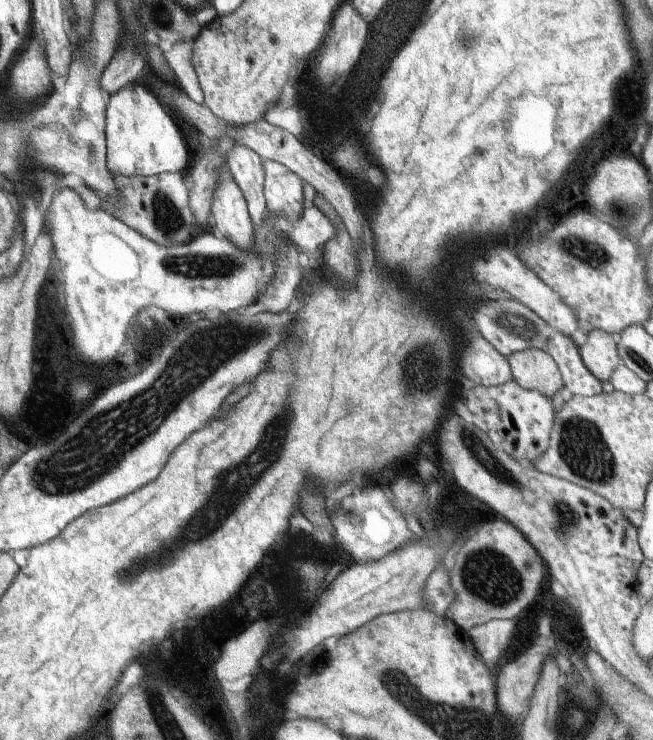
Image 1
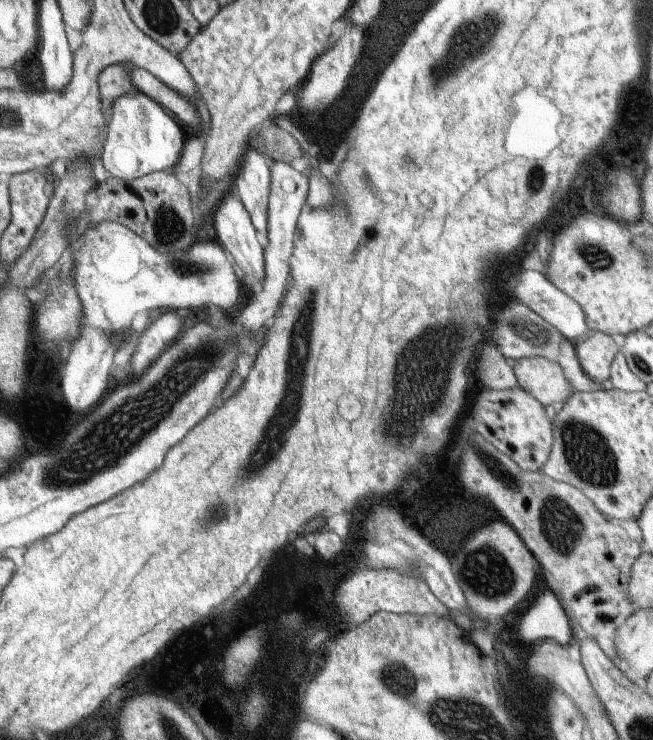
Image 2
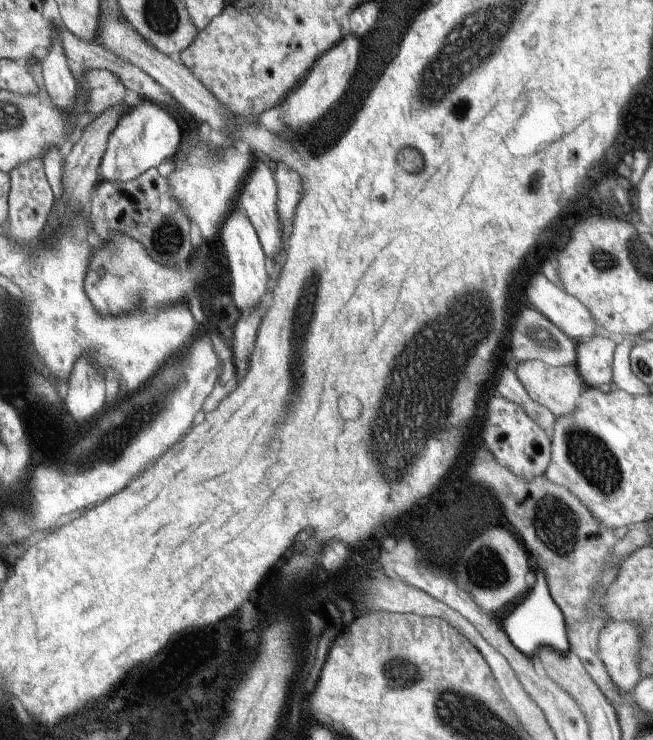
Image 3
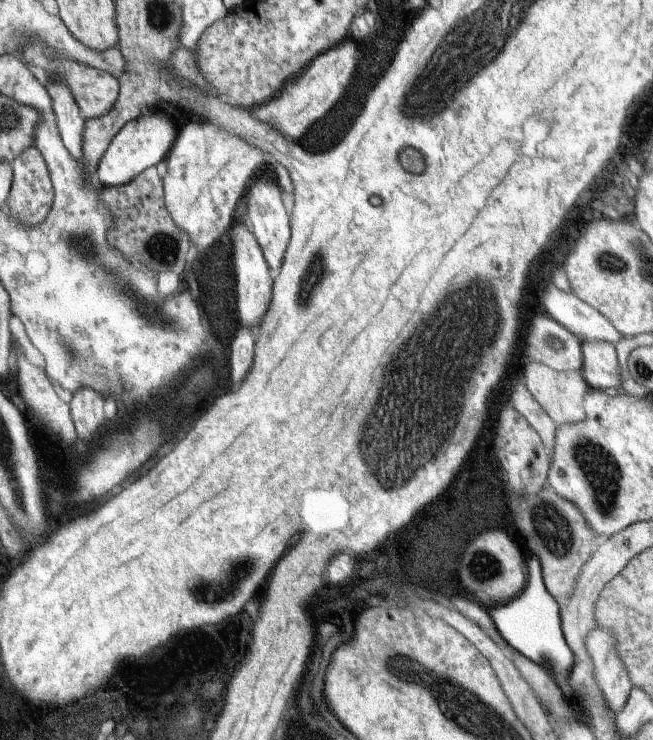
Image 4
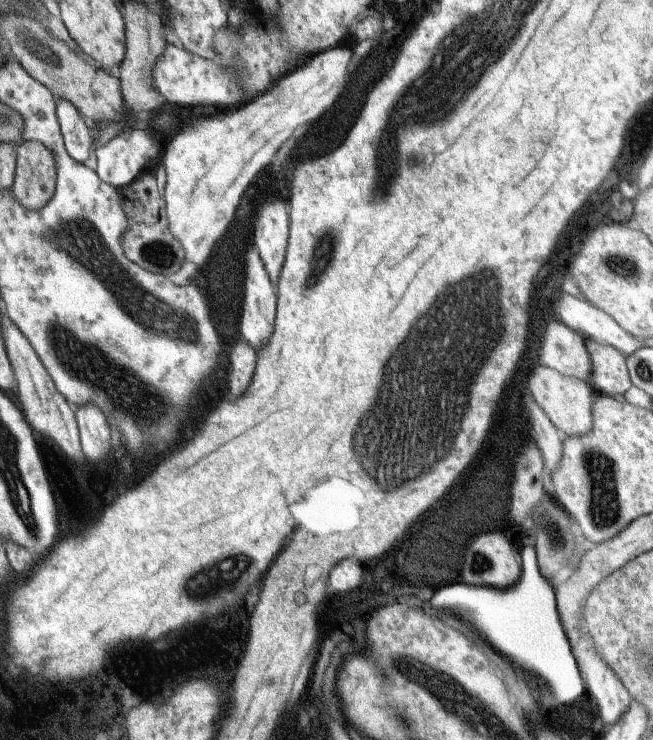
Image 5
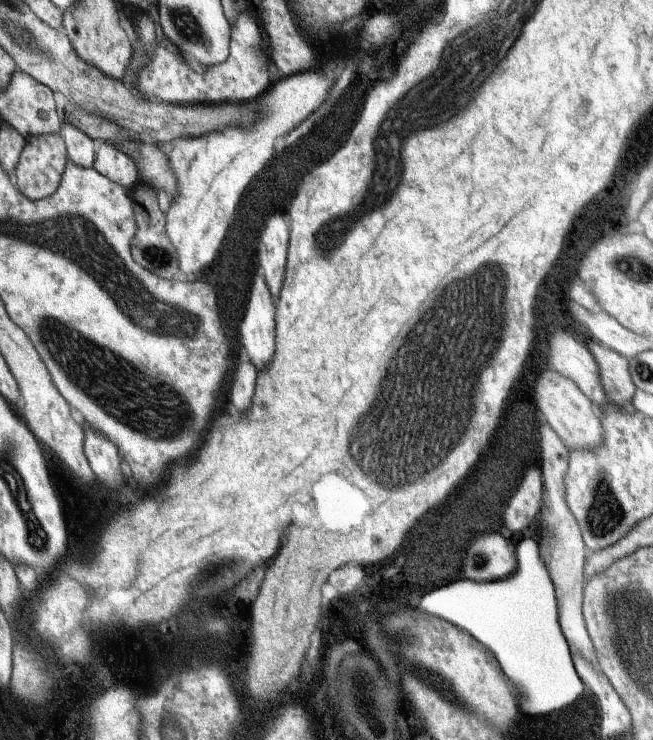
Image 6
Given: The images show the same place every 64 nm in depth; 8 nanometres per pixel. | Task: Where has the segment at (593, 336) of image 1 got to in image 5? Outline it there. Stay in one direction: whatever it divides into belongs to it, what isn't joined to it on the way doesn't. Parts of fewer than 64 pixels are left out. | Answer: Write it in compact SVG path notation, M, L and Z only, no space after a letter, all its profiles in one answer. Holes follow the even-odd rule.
M584 339L585 350L592 362L591 386L595 392L609 396L622 396L631 388L626 358L611 345Z

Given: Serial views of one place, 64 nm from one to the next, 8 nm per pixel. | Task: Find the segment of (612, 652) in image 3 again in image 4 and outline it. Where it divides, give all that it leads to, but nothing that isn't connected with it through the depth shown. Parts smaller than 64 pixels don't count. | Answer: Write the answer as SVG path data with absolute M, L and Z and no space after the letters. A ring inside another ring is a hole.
M605 628L593 629L585 636L585 650L591 654L593 680L601 692L605 706L615 712L621 708L632 688L627 680L627 668L617 658L615 636Z

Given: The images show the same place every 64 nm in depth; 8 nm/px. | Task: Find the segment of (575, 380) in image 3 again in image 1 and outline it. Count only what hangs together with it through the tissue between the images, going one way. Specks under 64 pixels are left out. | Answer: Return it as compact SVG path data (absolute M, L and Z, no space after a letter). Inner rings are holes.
M539 348L513 352L505 357L511 369L511 378L522 389L535 390L551 398L564 384L555 361Z

